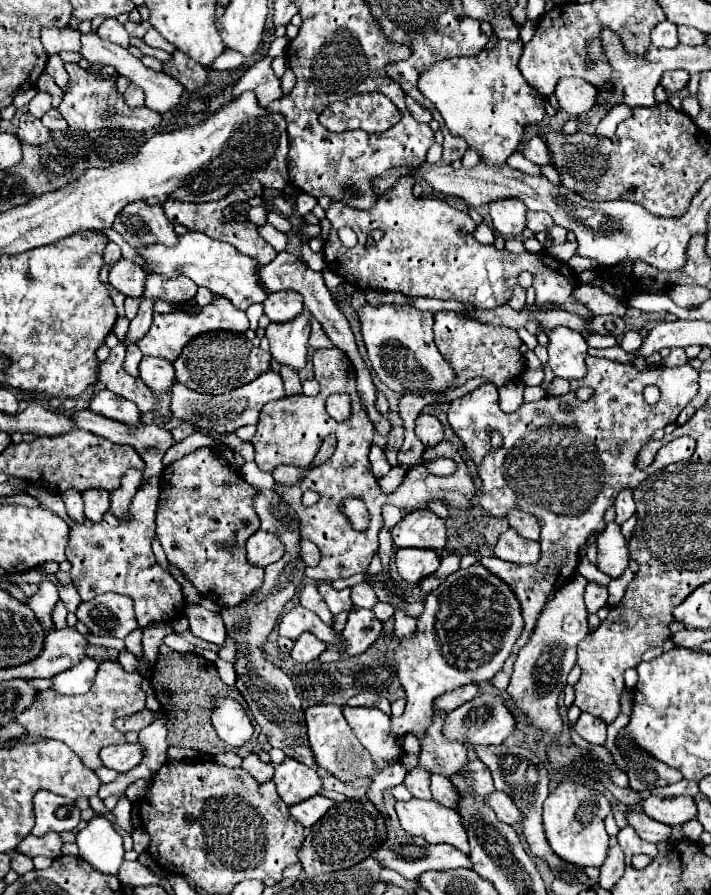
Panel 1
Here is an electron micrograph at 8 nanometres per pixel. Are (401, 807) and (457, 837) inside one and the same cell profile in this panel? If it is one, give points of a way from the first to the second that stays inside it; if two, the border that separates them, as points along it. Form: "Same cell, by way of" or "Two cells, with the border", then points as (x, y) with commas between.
Same cell, by way of (405, 814), (439, 835)

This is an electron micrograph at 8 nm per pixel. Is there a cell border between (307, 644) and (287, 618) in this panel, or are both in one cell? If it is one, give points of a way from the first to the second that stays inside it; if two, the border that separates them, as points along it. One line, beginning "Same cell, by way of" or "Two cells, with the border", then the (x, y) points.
Two cells, with the border (294, 642), (296, 642), (298, 637), (302, 636), (302, 633), (310, 632), (322, 641), (325, 641), (329, 647)

